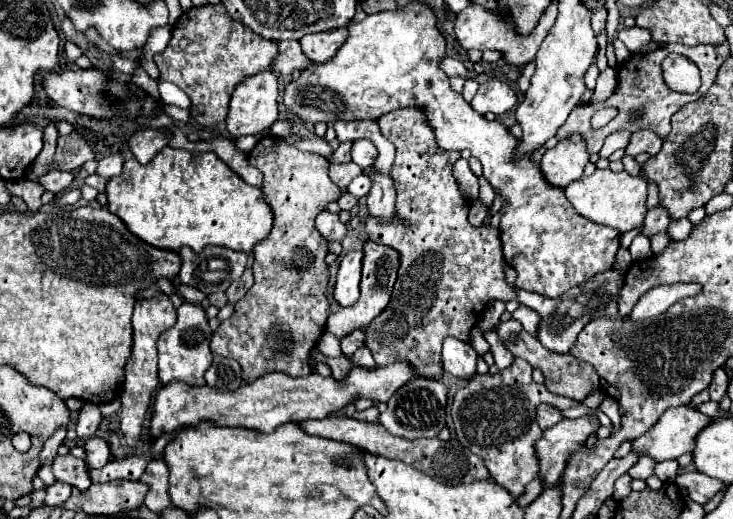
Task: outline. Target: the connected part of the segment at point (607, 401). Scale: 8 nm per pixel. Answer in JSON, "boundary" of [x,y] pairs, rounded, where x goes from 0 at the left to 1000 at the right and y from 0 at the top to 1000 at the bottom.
{"boundary":[[[827,763],[817,788],[824,794],[835,811],[835,836],[842,832],[847,821],[847,802],[844,798],[844,782],[842,778],[842,773],[832,763]]]}

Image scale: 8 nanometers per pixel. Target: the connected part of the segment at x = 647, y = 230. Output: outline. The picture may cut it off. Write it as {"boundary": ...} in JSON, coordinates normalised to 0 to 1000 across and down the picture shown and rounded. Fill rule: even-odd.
{"boundary":[[[896,397],[896,401],[883,408],[877,451],[888,455],[888,451],[896,451],[896,447],[907,447],[910,443],[910,428],[913,428],[913,408],[905,397]]]}

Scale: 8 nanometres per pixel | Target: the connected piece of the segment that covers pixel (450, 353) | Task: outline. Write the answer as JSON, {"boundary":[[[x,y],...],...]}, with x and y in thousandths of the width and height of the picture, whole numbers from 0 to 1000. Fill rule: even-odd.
{"boundary":[[[610,651],[604,659],[604,705],[621,728],[643,728],[651,717],[651,682],[643,663]]]}

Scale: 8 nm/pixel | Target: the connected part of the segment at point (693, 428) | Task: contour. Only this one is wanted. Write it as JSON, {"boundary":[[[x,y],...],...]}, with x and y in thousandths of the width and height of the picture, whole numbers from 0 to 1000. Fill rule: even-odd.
{"boundary":[[[940,782],[913,786],[880,836],[861,852],[861,871],[896,890],[926,882],[943,871],[943,848],[948,848],[948,832],[954,832],[965,809],[970,805]]]}

